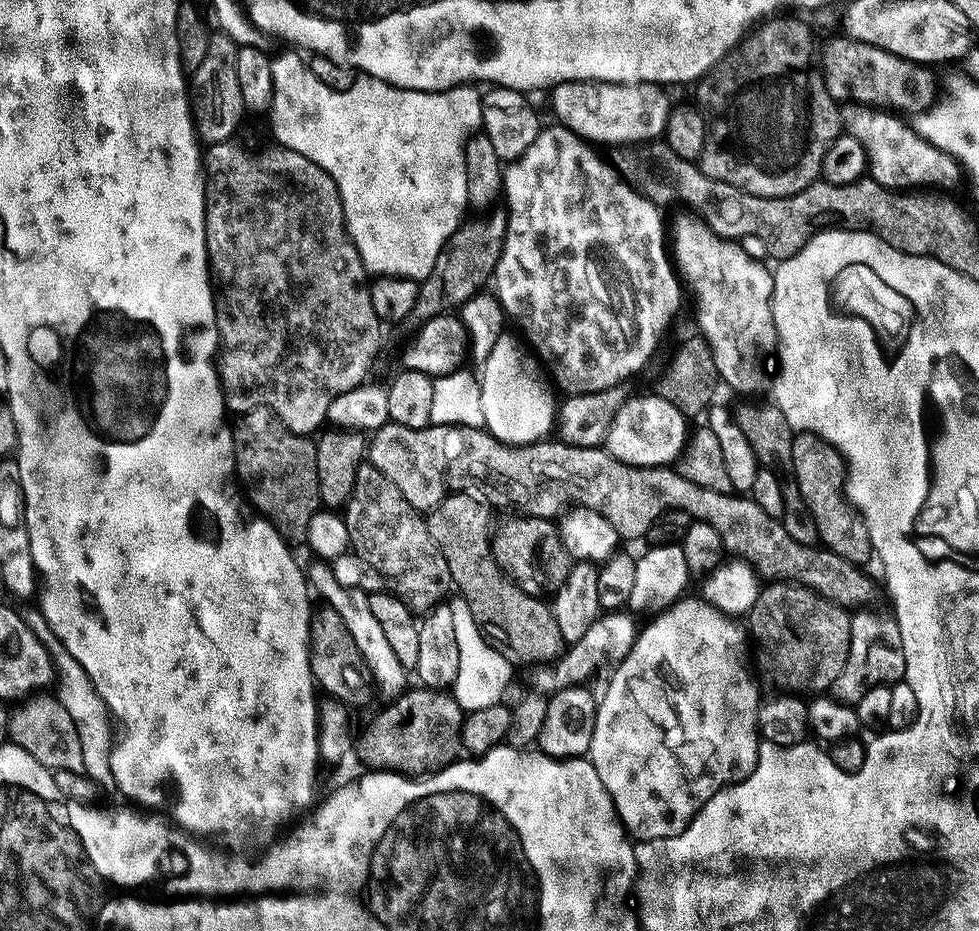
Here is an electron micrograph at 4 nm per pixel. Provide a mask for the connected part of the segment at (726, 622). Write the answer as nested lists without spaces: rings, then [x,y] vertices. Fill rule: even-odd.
[[[682,598],[656,616],[648,625],[639,629],[637,638],[632,644],[631,650],[626,654],[626,658],[615,665],[616,673],[612,676],[612,681],[608,684],[608,689],[604,692],[604,697],[599,697],[596,705],[596,721],[594,722],[594,738],[590,742],[588,756],[592,761],[594,770],[598,770],[598,778],[602,778],[602,786],[612,799],[612,807],[620,816],[620,821],[624,823],[624,831],[633,841],[643,842],[646,840],[661,840],[670,838],[674,834],[682,834],[686,826],[696,816],[698,810],[719,788],[726,784],[736,784],[739,780],[744,780],[754,770],[758,750],[762,740],[756,730],[756,710],[760,705],[762,693],[756,689],[756,680],[752,677],[753,669],[750,667],[750,644],[746,639],[746,632],[740,628],[735,619],[725,616],[723,612],[713,607],[712,604],[697,598],[688,600]]]

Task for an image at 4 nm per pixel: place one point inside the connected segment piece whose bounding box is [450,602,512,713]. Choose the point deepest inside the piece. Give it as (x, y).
(484, 671)

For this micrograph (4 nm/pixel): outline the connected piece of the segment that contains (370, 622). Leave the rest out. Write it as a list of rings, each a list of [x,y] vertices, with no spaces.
[[[315,562],[316,564],[307,565],[306,579],[310,585],[311,591],[321,596],[323,603],[329,608],[333,608],[338,614],[338,618],[342,618],[342,622],[346,622],[346,630],[350,630],[350,638],[354,638],[354,646],[358,646],[358,650],[362,654],[364,663],[368,666],[373,679],[377,685],[380,684],[390,698],[395,698],[405,691],[406,685],[409,683],[409,673],[402,666],[402,662],[398,662],[398,658],[394,654],[394,649],[390,647],[386,638],[386,634],[382,631],[382,625],[376,621],[373,612],[370,610],[370,602],[368,601],[369,593],[362,589],[347,589],[342,586],[334,576],[334,570],[331,563]]]

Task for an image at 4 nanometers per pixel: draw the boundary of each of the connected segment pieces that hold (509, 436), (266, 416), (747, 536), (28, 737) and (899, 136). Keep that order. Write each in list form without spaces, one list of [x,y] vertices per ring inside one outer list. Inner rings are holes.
[[[503,334],[494,342],[494,348],[482,365],[484,373],[478,376],[484,428],[505,446],[540,442],[551,437],[558,424],[558,400],[552,397],[549,377],[542,371],[539,359],[525,347],[521,337],[516,336]]]
[[[252,408],[237,420],[240,421],[232,428],[232,445],[238,484],[247,503],[271,522],[285,540],[303,541],[308,534],[310,518],[314,518],[314,514],[322,508],[318,490],[318,458],[315,443],[307,436],[291,432],[269,408]]]
[[[603,447],[584,448],[578,457],[578,468],[583,473],[585,485],[592,486],[595,480],[600,484],[608,484],[609,504],[608,508],[606,507],[606,515],[608,521],[616,527],[617,534],[625,541],[636,540],[639,536],[647,537],[652,524],[662,513],[672,508],[681,508],[686,510],[686,514],[692,516],[693,521],[714,526],[714,530],[718,530],[718,538],[722,538],[725,553],[736,558],[743,558],[765,581],[805,584],[807,588],[814,589],[826,599],[845,606],[860,606],[869,601],[867,599],[872,594],[872,580],[864,576],[865,569],[861,565],[846,562],[846,558],[838,558],[838,554],[834,554],[823,546],[794,542],[794,538],[786,534],[783,523],[770,518],[770,514],[766,514],[766,510],[762,510],[762,506],[755,504],[747,495],[732,492],[718,494],[718,490],[702,490],[702,486],[694,486],[690,478],[682,478],[680,471],[672,466],[639,468],[633,464],[622,464]]]
[[[33,695],[11,709],[7,739],[22,750],[26,750],[30,758],[34,758],[52,772],[70,770],[70,774],[85,775],[81,741],[74,720],[70,718],[69,711],[55,695],[43,696]]]
[[[848,106],[843,109],[843,131],[862,142],[871,179],[893,190],[920,190],[916,188],[923,184],[933,184],[936,188],[954,187],[962,175],[957,159],[924,140],[911,123],[903,124],[900,120],[903,119],[891,111],[875,110],[870,106]]]

